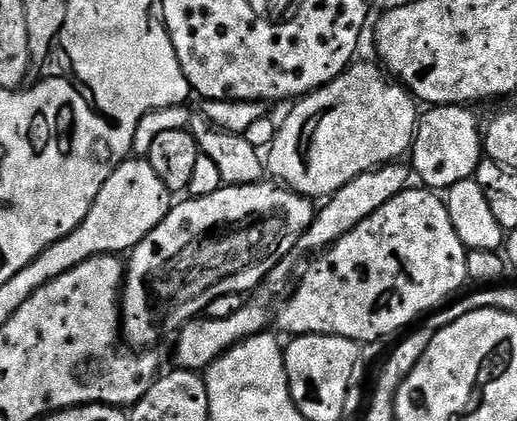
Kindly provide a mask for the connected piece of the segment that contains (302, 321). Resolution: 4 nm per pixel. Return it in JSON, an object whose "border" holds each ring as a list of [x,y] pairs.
{"border":[[[428,187],[413,188],[405,188],[395,195],[395,199],[391,199],[391,203],[379,207],[379,211],[363,219],[355,231],[343,235],[324,253],[314,256],[308,262],[310,265],[306,267],[305,274],[304,269],[300,274],[292,290],[293,298],[291,293],[276,310],[275,325],[293,337],[318,333],[346,337],[358,343],[380,341],[388,339],[392,333],[400,334],[404,325],[412,326],[421,319],[416,317],[423,316],[428,309],[444,306],[453,297],[452,293],[460,294],[460,289],[469,281],[469,254],[459,235],[455,235],[455,227],[451,227],[451,215],[447,215],[444,200]]]}

